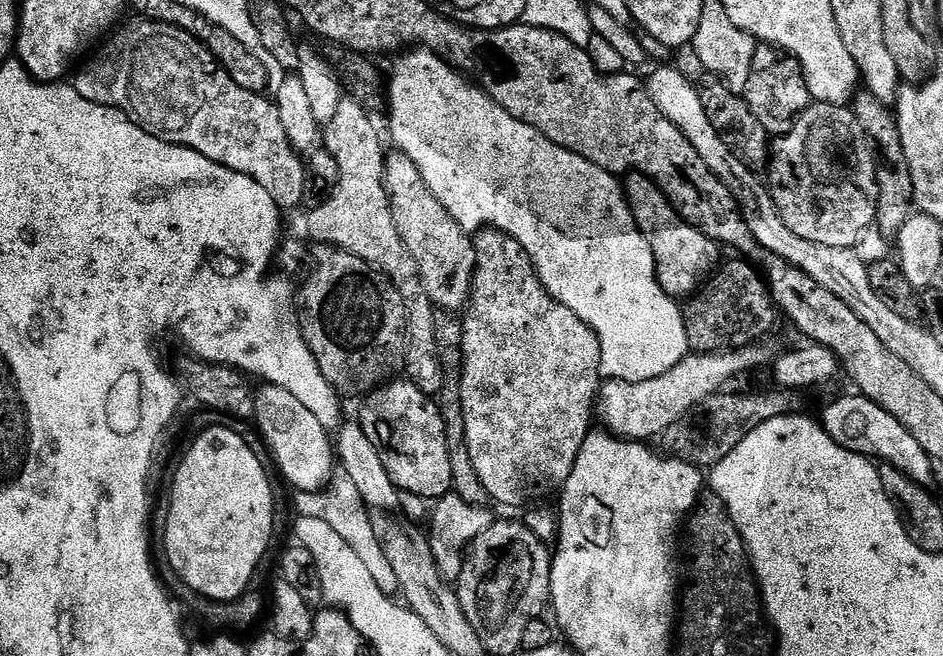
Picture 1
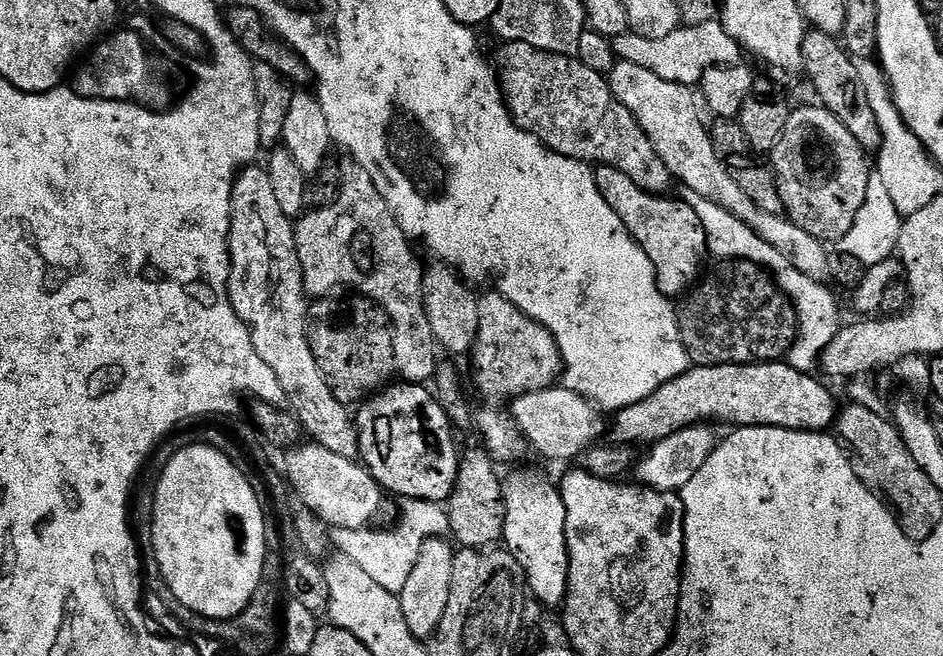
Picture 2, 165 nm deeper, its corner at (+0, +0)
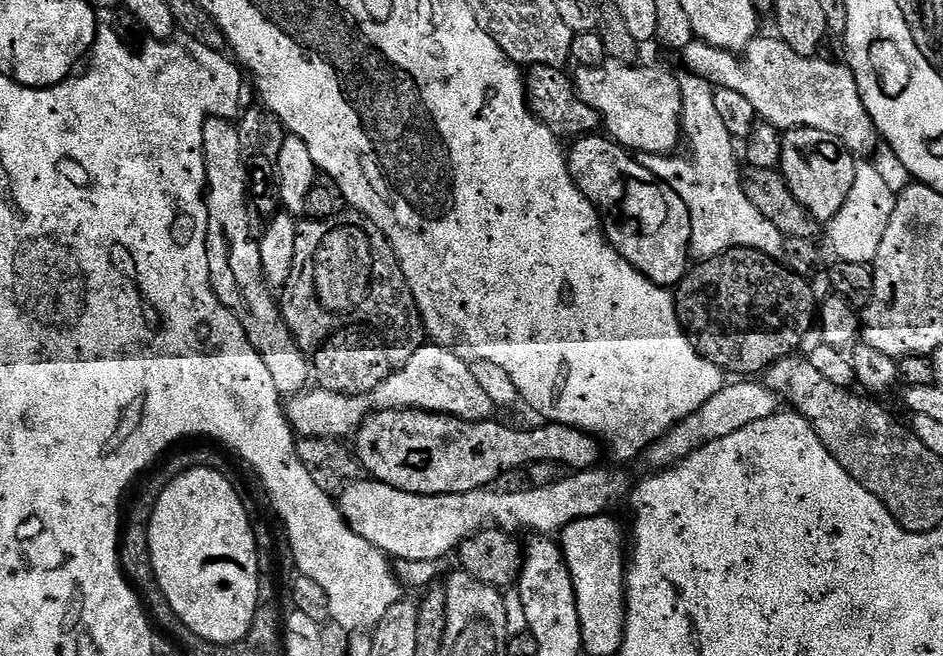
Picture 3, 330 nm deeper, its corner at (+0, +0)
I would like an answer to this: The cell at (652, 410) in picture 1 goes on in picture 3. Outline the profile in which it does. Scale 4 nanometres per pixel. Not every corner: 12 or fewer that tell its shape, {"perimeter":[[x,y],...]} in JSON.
{"perimeter":[[425,343],[368,396],[287,401],[297,437],[351,437],[375,409],[481,421],[469,361]]}

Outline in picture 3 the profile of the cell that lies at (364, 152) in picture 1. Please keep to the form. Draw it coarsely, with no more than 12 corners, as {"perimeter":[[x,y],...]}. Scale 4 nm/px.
{"perimeter":[[352,210],[297,227],[279,301],[305,350],[356,324],[426,340],[392,243]]}

